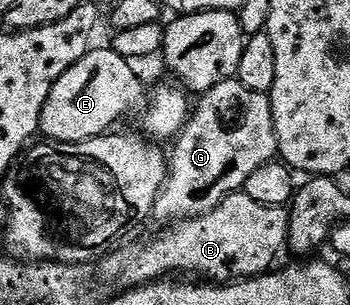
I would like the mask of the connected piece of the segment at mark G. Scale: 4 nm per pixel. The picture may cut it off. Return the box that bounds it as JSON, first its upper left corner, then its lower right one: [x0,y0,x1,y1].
[152,79,279,223]

